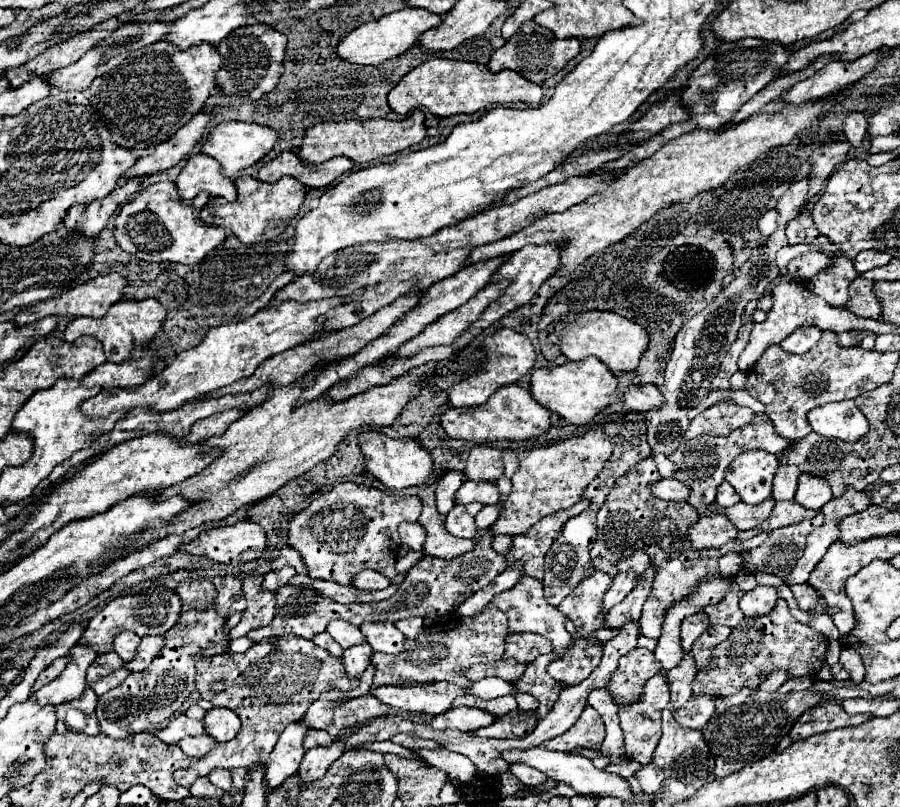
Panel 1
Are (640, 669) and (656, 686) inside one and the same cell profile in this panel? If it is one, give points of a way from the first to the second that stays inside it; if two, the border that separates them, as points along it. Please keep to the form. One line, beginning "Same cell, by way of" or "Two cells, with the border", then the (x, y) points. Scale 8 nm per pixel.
Two cells, with the border (619, 708), (626, 709), (628, 706), (633, 705), (633, 703), (638, 703), (639, 701), (641, 701), (645, 683), (649, 681), (651, 677), (663, 673)

